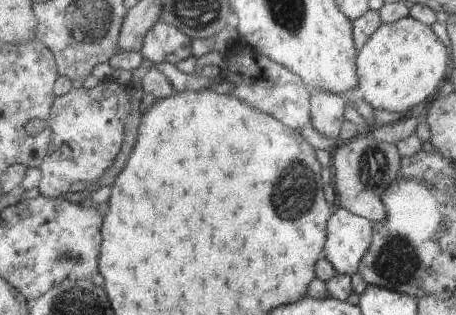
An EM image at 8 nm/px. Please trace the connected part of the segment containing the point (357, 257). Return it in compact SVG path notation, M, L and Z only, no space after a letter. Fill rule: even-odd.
M336 207L333 217L329 218L328 246L325 246L323 252L323 257L333 266L336 273L345 275L358 273L359 264L372 242L372 226L373 224L365 218L351 214L342 207Z

